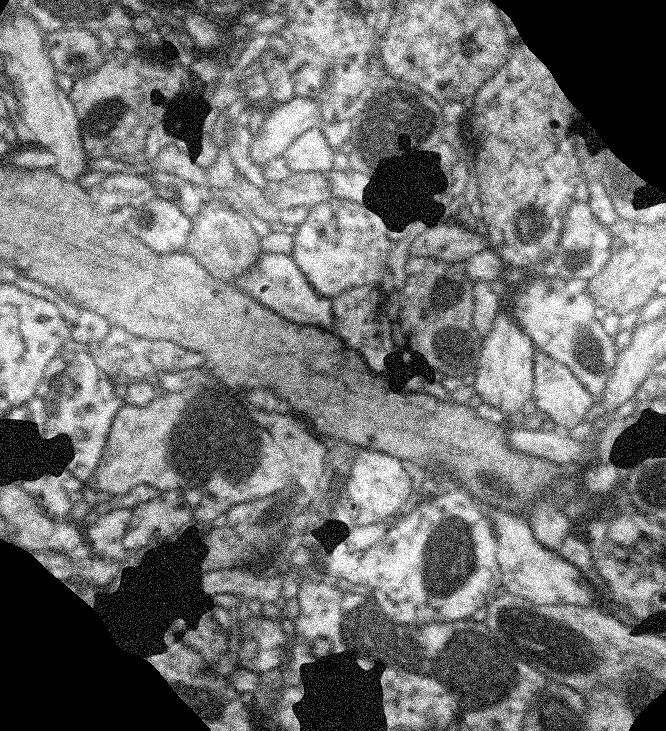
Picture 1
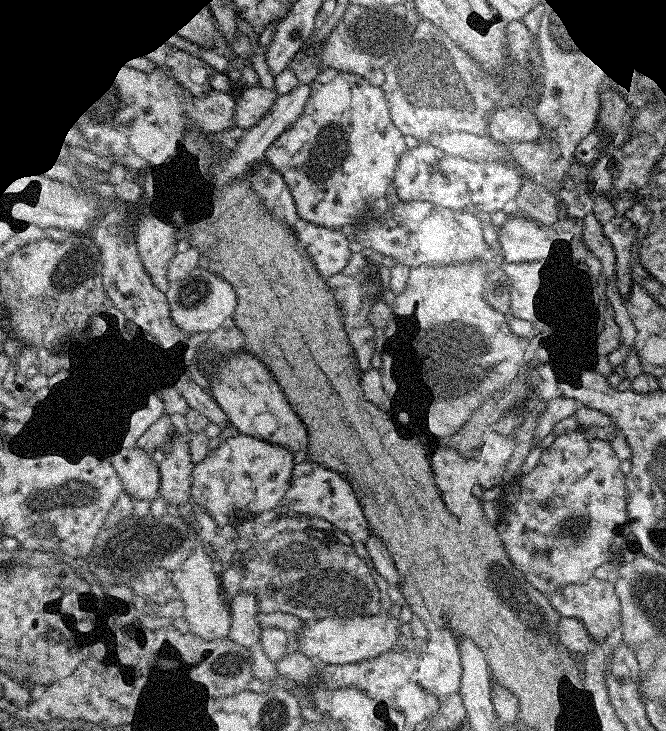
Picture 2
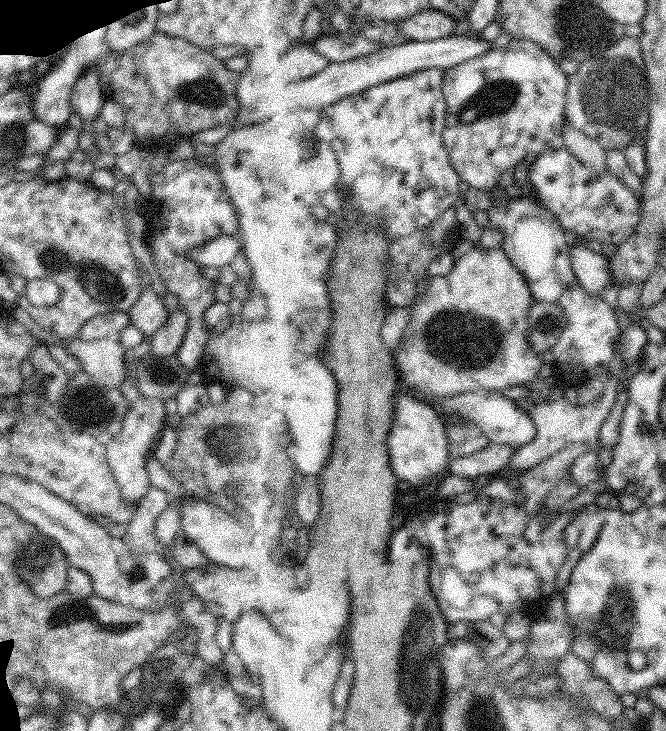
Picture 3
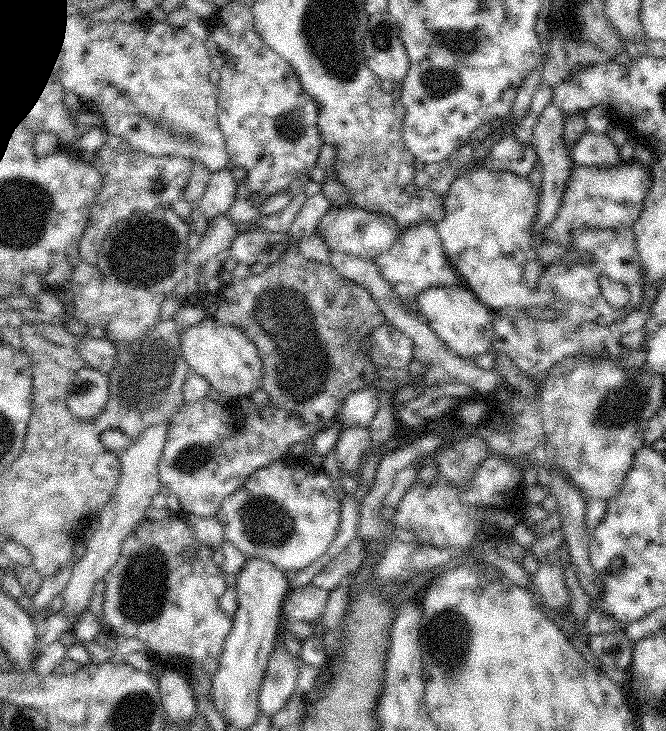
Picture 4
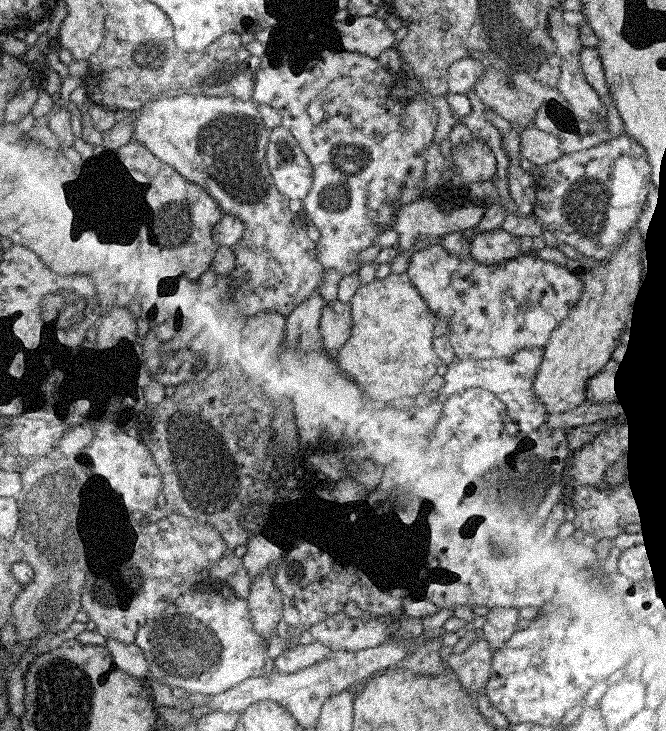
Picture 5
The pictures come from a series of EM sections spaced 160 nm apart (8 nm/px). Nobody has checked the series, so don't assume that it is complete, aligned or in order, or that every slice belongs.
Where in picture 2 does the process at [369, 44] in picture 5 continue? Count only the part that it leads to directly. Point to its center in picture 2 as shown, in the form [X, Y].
[252, 107]

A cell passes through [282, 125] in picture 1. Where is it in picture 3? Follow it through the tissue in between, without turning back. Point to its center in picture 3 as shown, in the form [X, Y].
[221, 252]

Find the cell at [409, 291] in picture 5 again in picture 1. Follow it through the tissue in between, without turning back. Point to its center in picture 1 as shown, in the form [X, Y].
[232, 439]

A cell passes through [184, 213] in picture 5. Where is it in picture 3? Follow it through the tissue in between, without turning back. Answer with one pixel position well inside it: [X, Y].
[190, 205]

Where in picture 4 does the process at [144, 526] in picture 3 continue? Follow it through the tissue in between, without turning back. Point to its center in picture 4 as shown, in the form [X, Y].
[139, 484]

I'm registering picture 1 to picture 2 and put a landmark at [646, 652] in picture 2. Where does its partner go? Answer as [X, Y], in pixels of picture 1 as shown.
[577, 628]

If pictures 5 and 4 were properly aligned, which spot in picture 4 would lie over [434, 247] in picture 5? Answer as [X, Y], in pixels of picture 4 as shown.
[531, 136]

